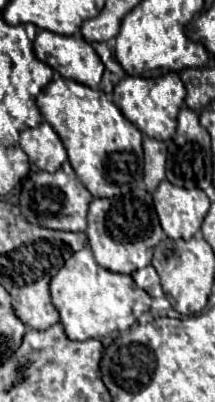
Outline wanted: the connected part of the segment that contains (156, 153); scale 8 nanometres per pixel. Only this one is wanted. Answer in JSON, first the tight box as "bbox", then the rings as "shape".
{"bbox":[143,138,167,192],"shape":[[[143,138],[143,152],[145,152],[145,186],[149,192],[153,192],[161,180],[165,180],[165,158],[167,148],[161,140]]]}

